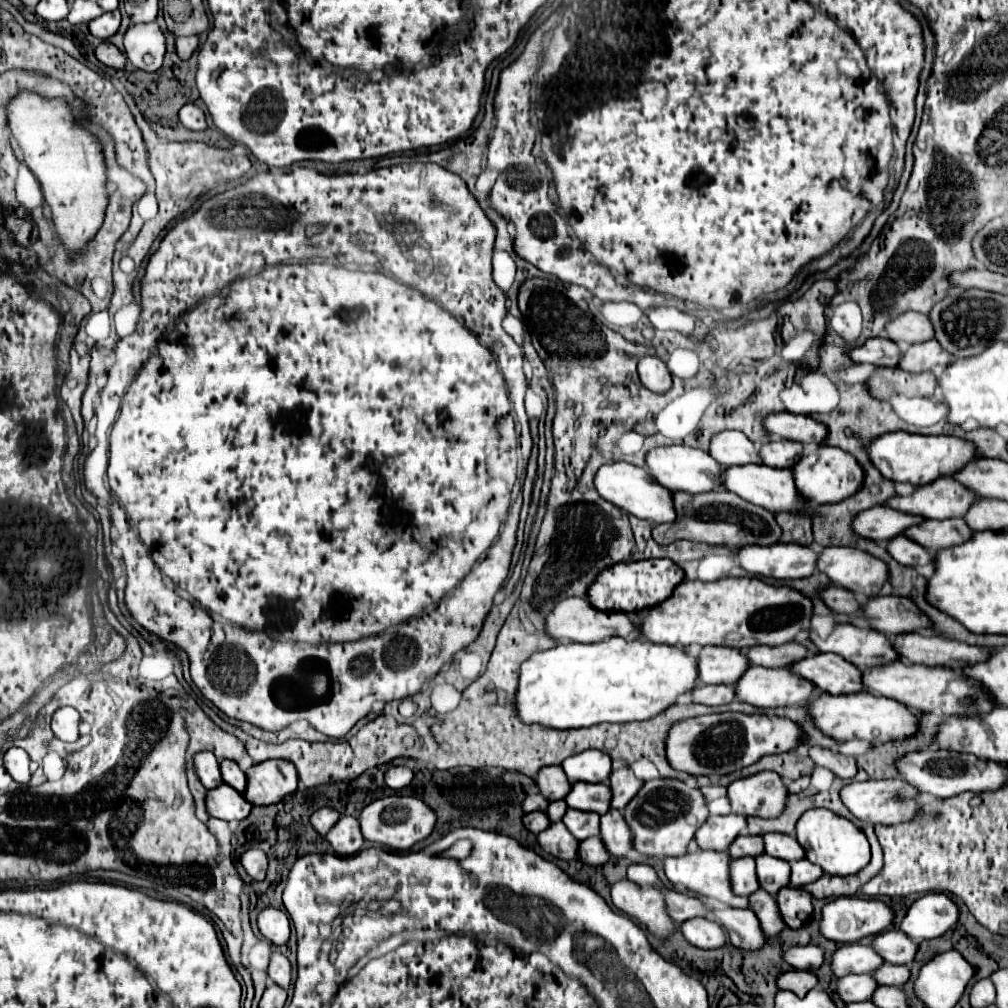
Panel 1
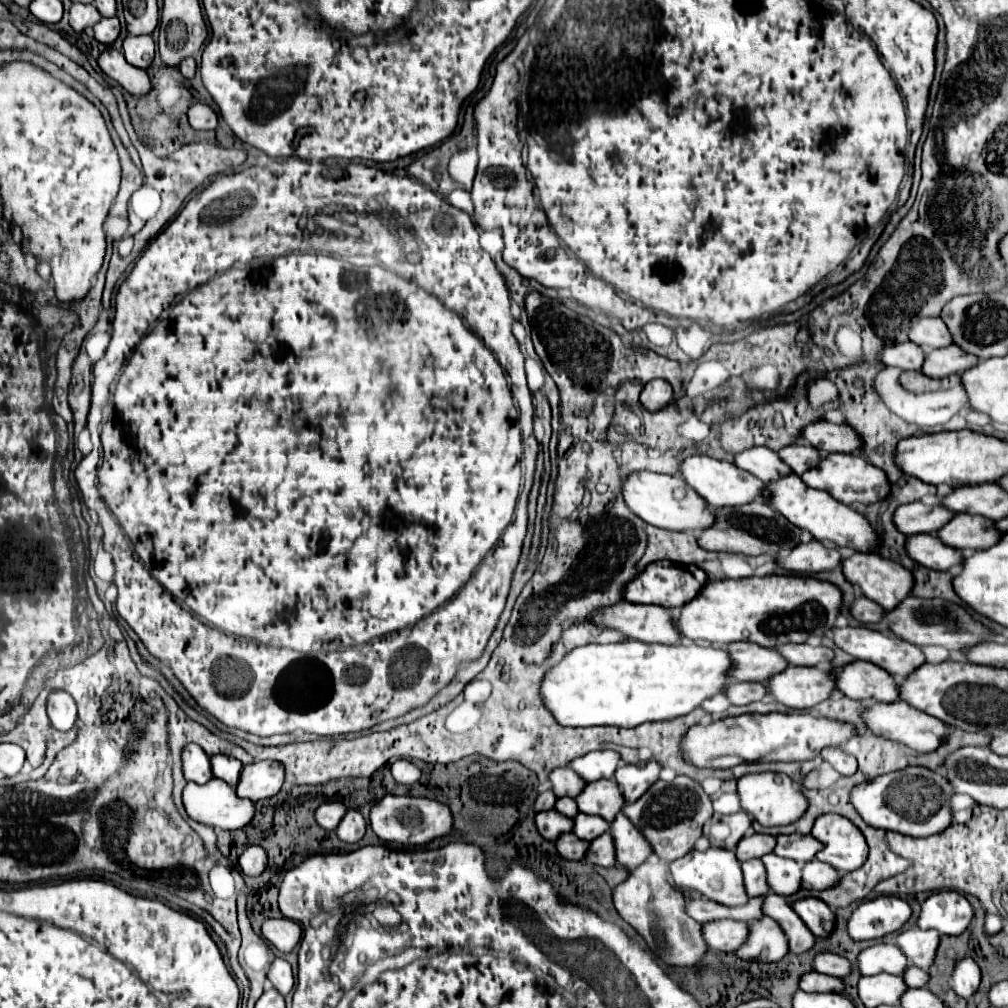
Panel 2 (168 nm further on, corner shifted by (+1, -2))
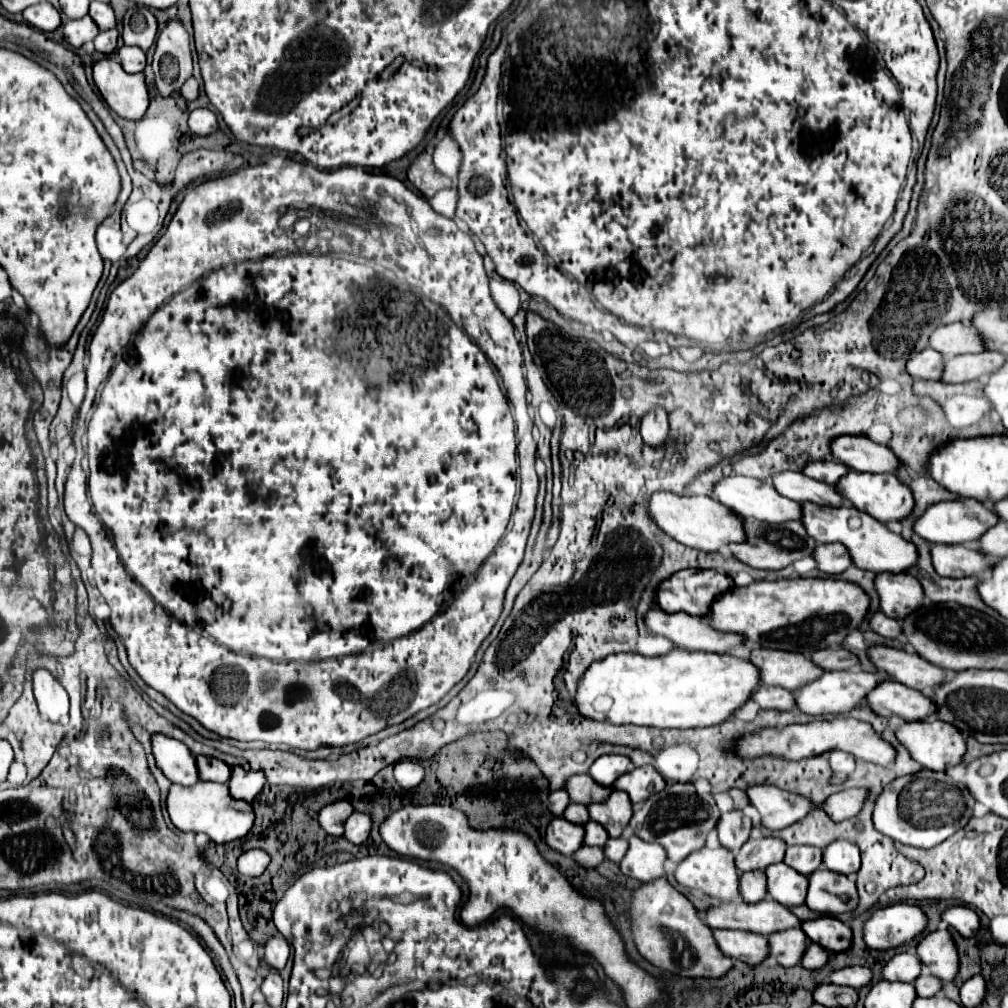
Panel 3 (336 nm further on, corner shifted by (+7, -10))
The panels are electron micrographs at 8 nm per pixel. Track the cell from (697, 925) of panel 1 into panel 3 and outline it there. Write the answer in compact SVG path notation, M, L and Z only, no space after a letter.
M712 931L716 945L726 957L744 961L748 965L760 965L768 959L768 941L764 935L748 931Z

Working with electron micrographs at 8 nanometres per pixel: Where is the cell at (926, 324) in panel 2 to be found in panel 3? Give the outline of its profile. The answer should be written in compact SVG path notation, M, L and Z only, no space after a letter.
M950 323L944 327L938 327L928 337L928 347L936 349L944 357L954 357L962 353L982 353L980 339L968 325L964 323Z

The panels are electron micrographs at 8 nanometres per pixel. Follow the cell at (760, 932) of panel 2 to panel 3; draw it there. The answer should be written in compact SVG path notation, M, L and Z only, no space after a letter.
M800 927L794 929L786 929L786 931L778 931L768 935L768 957L776 959L778 965L782 967L792 967L800 963L800 953L804 953L804 945L806 945L806 937L804 931Z

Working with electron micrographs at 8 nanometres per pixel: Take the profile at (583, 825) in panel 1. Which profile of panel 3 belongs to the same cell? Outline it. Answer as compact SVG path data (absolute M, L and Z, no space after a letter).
M588 821L588 823L584 825L584 831L586 831L586 835L584 835L584 845L604 847L604 843L608 841L606 829L604 829L600 823L596 823L596 821Z

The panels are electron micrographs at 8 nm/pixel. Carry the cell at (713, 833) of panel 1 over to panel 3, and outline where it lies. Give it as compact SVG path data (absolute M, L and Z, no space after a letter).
M730 811L720 815L716 825L720 845L730 851L738 851L748 841L750 829L752 829L752 821L742 811Z

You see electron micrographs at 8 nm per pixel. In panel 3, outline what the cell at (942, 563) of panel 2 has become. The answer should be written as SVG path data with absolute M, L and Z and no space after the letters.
M930 545L930 557L940 577L968 577L982 575L990 563L968 545Z

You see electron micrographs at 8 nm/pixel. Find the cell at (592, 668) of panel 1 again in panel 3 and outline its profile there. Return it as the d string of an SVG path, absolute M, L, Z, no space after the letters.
M672 649L660 657L614 653L594 661L578 681L574 705L584 719L658 729L710 727L726 721L760 683L750 661L730 655Z

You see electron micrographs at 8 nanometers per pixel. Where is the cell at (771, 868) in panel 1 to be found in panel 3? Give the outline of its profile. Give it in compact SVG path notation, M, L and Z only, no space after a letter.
M774 863L766 867L766 877L768 877L768 893L772 899L776 899L784 907L794 907L802 905L808 889L808 879L794 871L792 867L784 863Z

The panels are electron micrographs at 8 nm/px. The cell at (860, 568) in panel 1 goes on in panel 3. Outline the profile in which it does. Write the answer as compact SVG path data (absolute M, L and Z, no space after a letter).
M878 573L874 577L874 589L880 599L880 611L896 621L918 609L924 599L916 577L908 573Z

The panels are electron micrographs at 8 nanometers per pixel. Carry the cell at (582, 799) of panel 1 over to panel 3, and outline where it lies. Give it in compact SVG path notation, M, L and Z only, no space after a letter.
M612 789L606 801L588 805L590 819L600 823L610 837L620 837L632 817L632 803L624 791Z

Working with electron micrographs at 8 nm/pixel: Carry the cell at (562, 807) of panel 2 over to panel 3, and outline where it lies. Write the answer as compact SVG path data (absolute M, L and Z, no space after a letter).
M570 803L566 807L566 811L562 813L562 817L570 823L576 823L576 825L584 825L590 817L588 817L588 809L586 805L578 805L578 803Z

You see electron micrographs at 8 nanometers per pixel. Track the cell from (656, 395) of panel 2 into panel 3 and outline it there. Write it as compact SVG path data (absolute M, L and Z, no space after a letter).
M664 409L648 411L640 421L640 433L648 445L660 447L668 437L668 413Z

